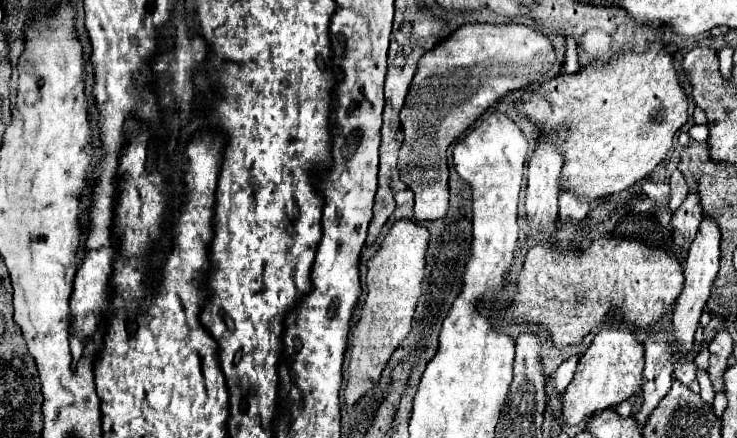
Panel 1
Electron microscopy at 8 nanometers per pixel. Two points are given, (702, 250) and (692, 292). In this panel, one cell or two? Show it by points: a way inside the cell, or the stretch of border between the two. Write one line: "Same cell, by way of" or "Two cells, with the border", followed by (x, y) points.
Same cell, by way of (697, 289)

